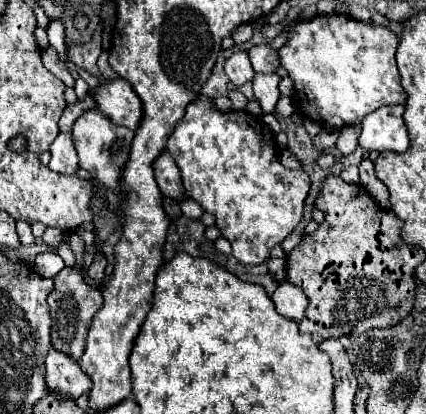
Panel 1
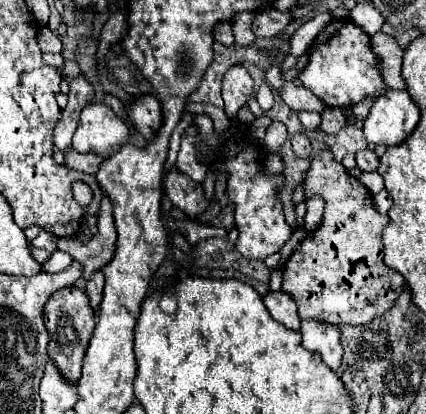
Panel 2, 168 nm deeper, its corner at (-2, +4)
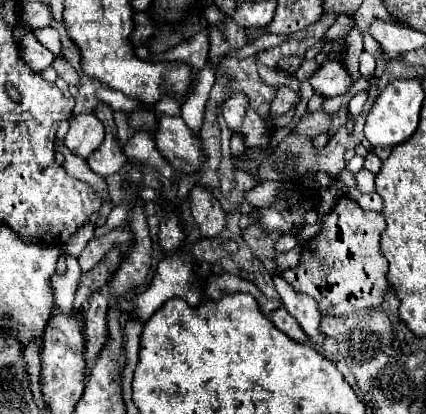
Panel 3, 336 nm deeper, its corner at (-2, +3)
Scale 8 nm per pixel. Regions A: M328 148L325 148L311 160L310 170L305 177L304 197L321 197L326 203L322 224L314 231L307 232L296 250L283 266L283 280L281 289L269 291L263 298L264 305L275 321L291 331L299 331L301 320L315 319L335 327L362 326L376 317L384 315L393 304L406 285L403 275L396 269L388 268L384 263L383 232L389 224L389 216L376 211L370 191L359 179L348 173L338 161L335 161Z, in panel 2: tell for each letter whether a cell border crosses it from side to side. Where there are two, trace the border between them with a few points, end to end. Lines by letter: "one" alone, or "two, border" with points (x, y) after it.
A: two, border (281, 287), (294, 301), (300, 320)

